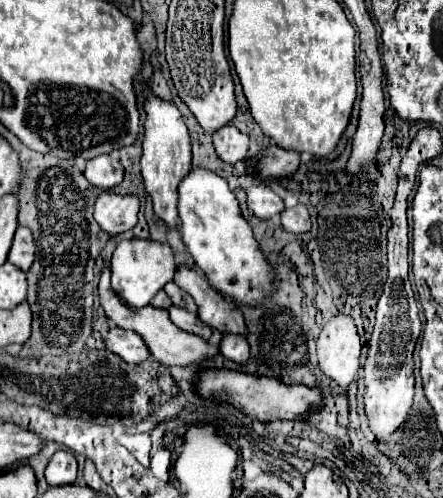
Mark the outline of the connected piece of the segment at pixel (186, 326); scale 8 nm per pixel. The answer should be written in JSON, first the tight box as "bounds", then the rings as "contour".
{"bounds":[169,307,211,341],"contour":[[[171,307],[171,309],[169,309],[169,315],[171,315],[171,321],[173,321],[179,329],[183,329],[183,331],[187,331],[187,333],[193,333],[193,335],[199,335],[199,337],[205,339],[205,341],[211,337],[211,327],[207,327],[197,315],[187,313],[187,311],[179,309],[179,307]]]}

